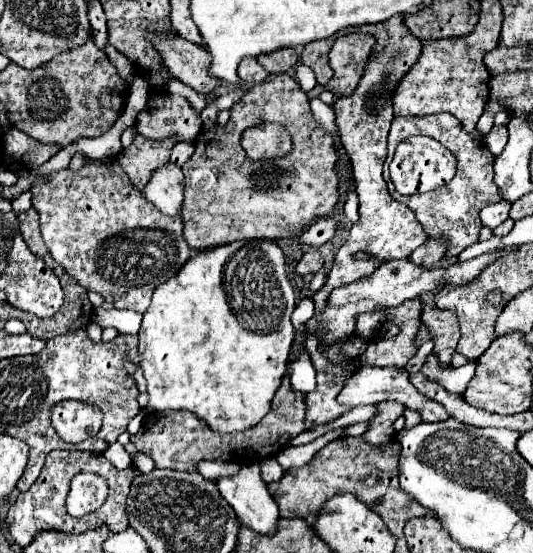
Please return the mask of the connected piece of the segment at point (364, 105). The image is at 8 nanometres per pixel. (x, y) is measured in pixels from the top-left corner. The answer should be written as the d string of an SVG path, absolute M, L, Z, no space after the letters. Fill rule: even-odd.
M390 17L388 21L382 21L378 25L362 25L362 27L338 31L334 37L328 37L326 41L314 41L314 45L306 45L300 55L300 61L316 73L318 83L328 83L332 79L332 67L328 63L328 53L330 53L334 41L352 31L370 33L376 39L370 59L366 61L364 75L360 79L360 87L356 87L350 97L348 95L336 97L336 101L332 105L334 113L336 113L336 123L340 129L342 145L344 145L344 149L352 161L352 169L354 169L354 183L356 183L356 193L360 199L360 209L358 209L360 219L358 219L358 223L352 225L348 241L336 253L334 267L328 273L326 285L312 297L312 301L316 305L316 313L322 311L332 289L358 281L362 277L368 277L384 261L408 259L410 253L426 241L426 233L424 233L422 225L418 223L414 211L410 211L406 205L394 201L382 179L382 163L386 159L386 137L388 137L390 121L394 119L392 97L394 97L396 87L402 81L402 77L410 71L410 67L422 55L422 41L408 31L402 17ZM356 251L368 251L370 261L356 261L356 257L354 257Z

